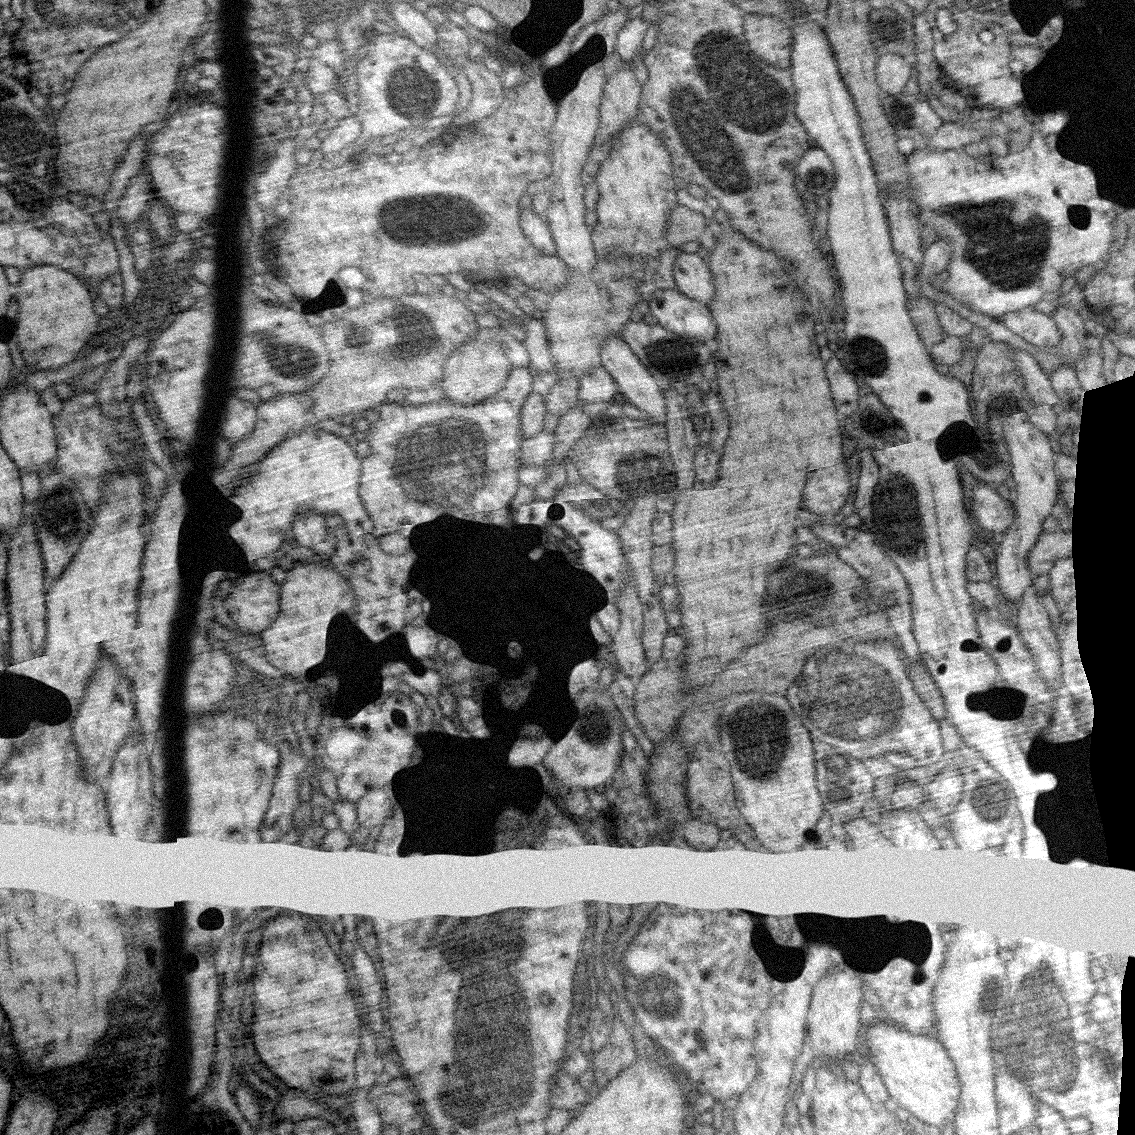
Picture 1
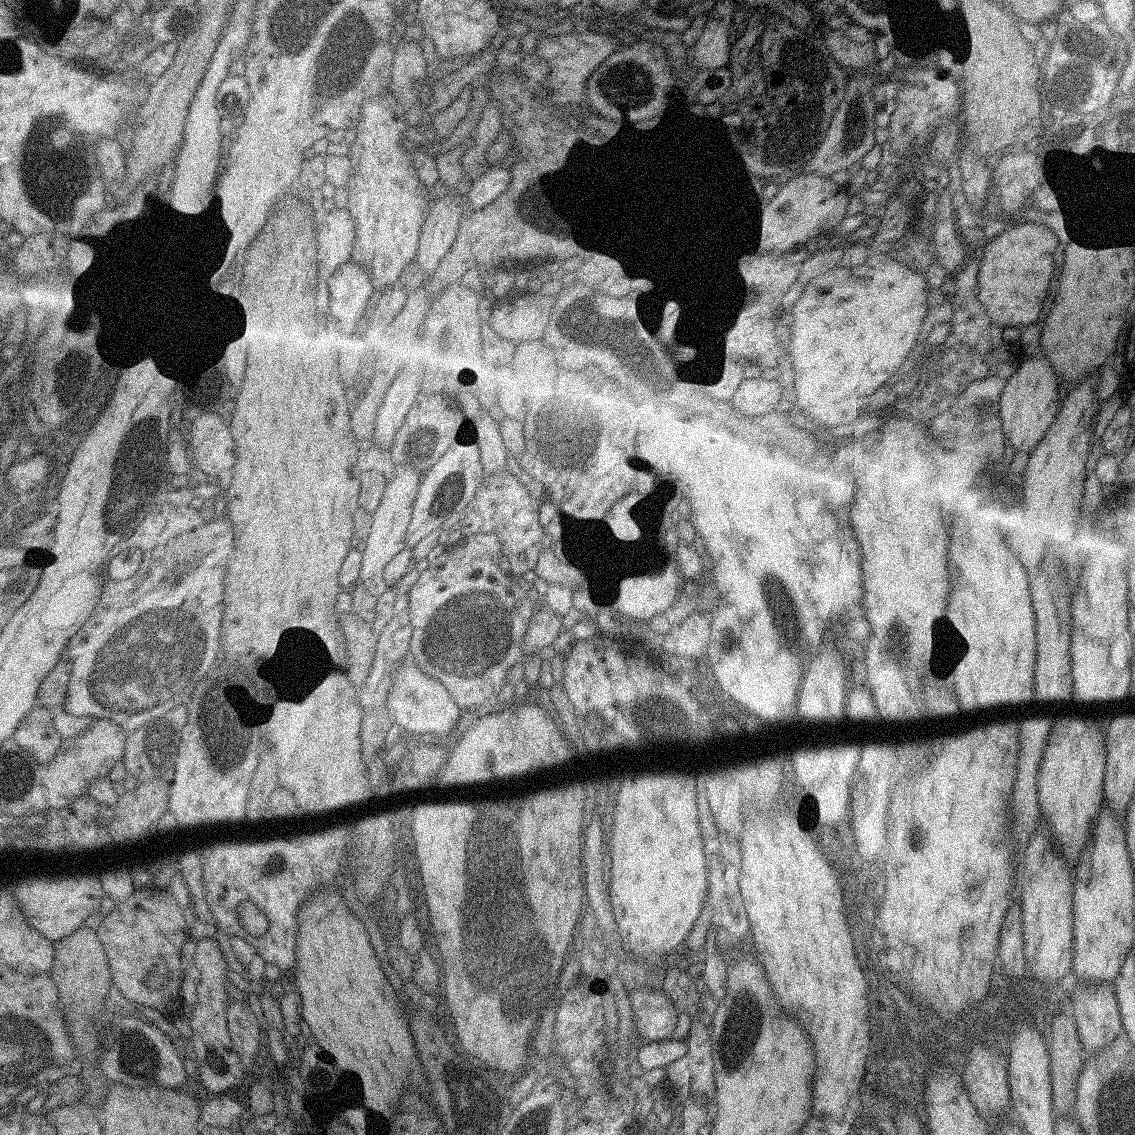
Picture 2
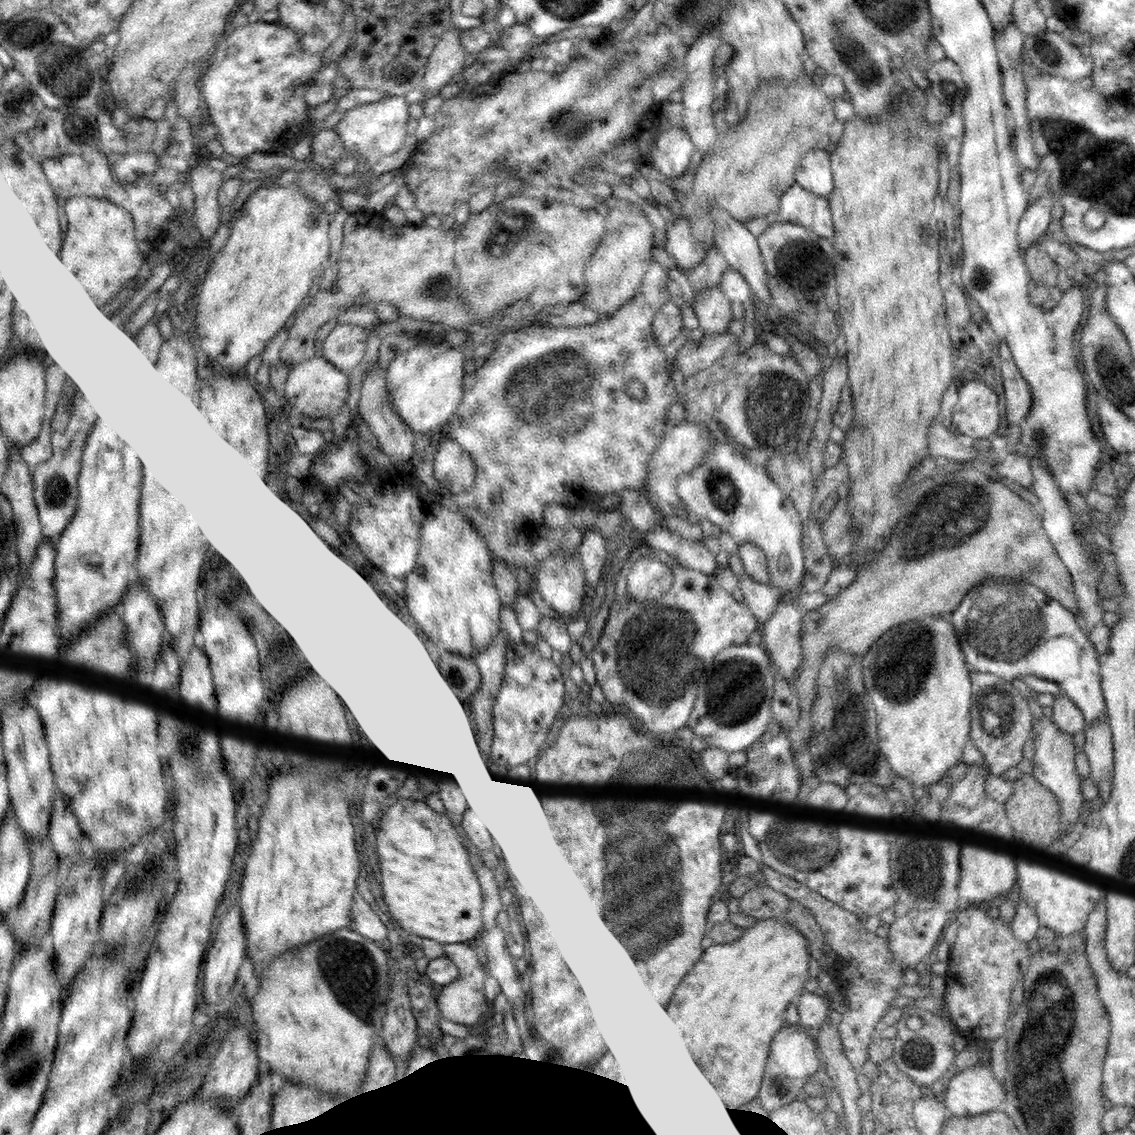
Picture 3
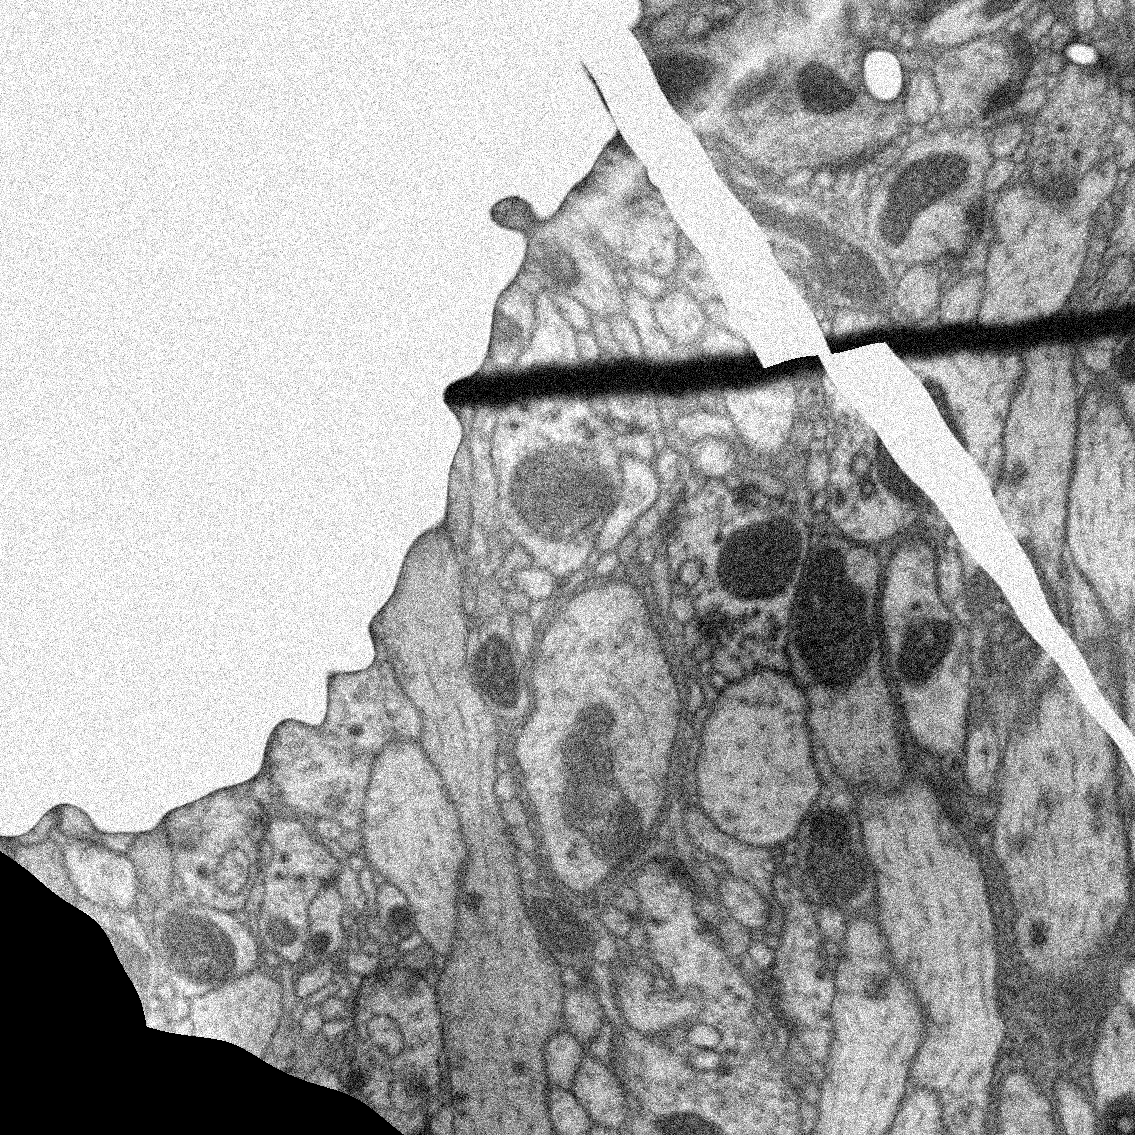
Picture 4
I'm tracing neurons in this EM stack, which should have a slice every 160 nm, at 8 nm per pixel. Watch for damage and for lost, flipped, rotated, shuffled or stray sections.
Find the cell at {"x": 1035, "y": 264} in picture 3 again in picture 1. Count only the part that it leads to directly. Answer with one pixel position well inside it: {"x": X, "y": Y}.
{"x": 921, "y": 309}

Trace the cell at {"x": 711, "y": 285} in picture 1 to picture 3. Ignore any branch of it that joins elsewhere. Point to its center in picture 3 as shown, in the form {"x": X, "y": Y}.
{"x": 814, "y": 173}

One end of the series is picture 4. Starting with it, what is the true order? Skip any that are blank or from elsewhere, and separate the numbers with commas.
4, 2, 1, 3

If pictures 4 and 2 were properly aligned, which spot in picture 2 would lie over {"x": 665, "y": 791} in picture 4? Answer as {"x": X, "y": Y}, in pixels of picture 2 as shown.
{"x": 581, "y": 889}

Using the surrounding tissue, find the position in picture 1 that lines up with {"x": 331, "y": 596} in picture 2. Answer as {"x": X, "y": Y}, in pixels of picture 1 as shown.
{"x": 674, "y": 649}

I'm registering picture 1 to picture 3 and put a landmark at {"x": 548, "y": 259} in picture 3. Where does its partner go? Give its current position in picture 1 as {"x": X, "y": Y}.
{"x": 415, "y": 339}

